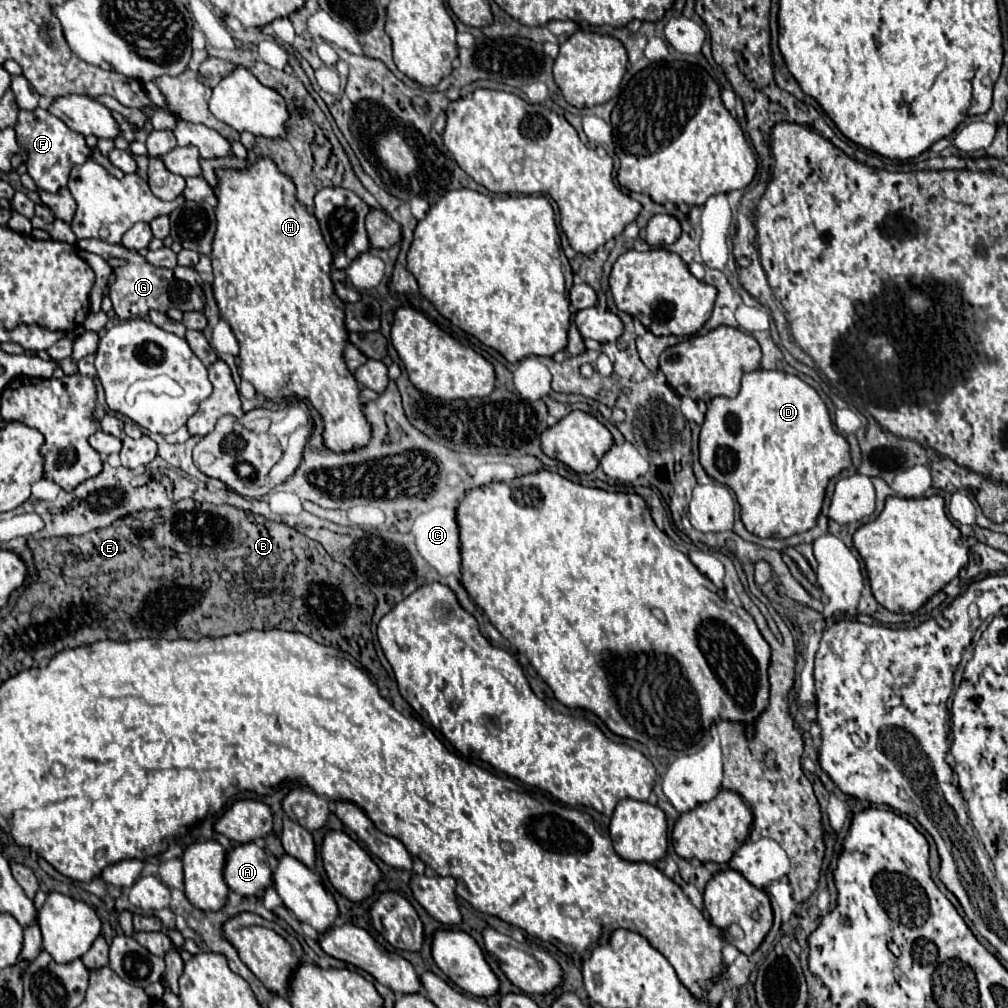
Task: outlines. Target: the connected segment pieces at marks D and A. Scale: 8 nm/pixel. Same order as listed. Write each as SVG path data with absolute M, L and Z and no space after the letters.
M760 368L742 376L742 390L736 398L710 400L700 432L700 464L710 478L734 490L748 532L760 538L788 538L816 524L830 478L850 468L850 446L834 430L830 412L812 386L794 374Z
M254 842L232 844L224 860L224 882L236 894L250 898L270 886L272 870L264 848Z

